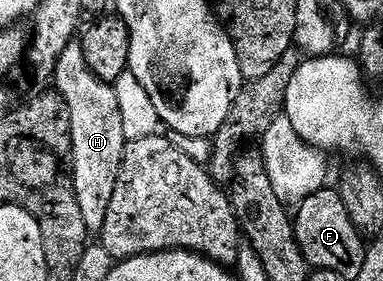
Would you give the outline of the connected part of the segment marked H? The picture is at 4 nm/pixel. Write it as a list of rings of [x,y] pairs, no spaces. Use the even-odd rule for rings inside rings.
[[[72,42],[63,51],[58,66],[51,77],[55,91],[67,102],[71,110],[71,138],[73,139],[73,186],[77,204],[84,209],[83,222],[89,234],[104,230],[104,218],[119,178],[126,138],[123,134],[123,117],[119,114],[119,98],[115,98],[112,83],[105,83],[87,64],[80,43]]]

